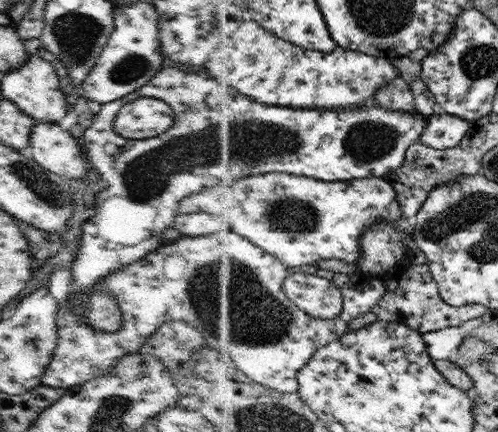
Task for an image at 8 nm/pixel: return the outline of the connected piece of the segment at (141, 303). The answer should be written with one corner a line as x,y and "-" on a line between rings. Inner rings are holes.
222,232
222,234
212,233
210,236
196,236
196,238
190,238
190,236
182,236
178,239
178,242
168,243
167,245
162,246
162,244
154,251
148,253
144,258
141,258
138,262
133,262
128,266
121,266
109,274
105,274
100,279
100,283
96,285
96,291
108,291
113,294
121,313
123,314
123,323
122,326
116,332
106,332
95,333
92,329
92,326
89,326
85,316
83,315
83,304
85,300
95,292
75,292
70,294
67,297
67,300
64,302
59,302
59,309
57,310
57,321
58,325
58,338
57,338
57,347
54,350
52,360
48,363
46,370
41,378
41,384
46,385
52,388
63,388
67,390
69,387
74,385
80,385
83,382
88,382
89,379
92,379
96,376
102,374
108,374
117,363
119,358
126,356
127,354
134,354
139,352
139,348
148,340
148,337
156,332
156,329
163,325
164,323
170,322
171,320
181,320
194,325
196,328
199,328
203,334
206,345
212,347
216,350
222,350
222,354
226,356
228,351
238,368
244,371
251,379
254,379
258,383
263,385
268,385
277,391
282,391
285,393
295,393
300,390
300,381
299,374
302,372
303,368
314,358
315,354
319,352
320,349
323,349
325,346
331,345
332,342
340,340
343,336
346,336
350,330
350,322
354,322
356,318
360,316
366,316
368,312
373,312
373,310
380,304
380,301
388,294
389,292
389,281
388,277
383,274
376,276
373,273
366,273
364,270
356,270
353,274
334,274
330,270
324,270
318,265
308,265
303,266
302,268
292,268
290,265
284,264
276,255
270,254
267,250
264,250
262,246
258,246
255,242
252,242
251,239
246,238
243,234
238,234
237,232
-
298,272
304,272
309,274
314,274
315,276
320,276
334,282
342,291
345,296
345,309
339,318
326,319
326,318
314,318
311,314
308,314
306,310
302,310
284,291
284,286
288,278
292,277

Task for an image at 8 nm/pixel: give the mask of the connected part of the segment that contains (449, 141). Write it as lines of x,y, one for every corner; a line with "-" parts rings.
440,110
429,117
429,124
420,142
434,149
449,150
459,146
470,130
468,119

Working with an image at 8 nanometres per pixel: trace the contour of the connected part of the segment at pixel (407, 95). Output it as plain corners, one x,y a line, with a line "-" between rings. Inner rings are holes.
404,77
395,78
389,85
384,85
375,94
375,100
388,110
420,113
411,84

